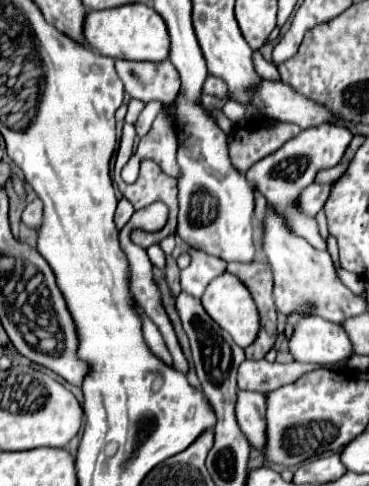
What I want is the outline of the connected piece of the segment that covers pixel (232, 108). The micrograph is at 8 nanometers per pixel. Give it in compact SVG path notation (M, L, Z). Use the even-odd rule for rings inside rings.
M229 100L222 107L222 112L227 116L231 121L237 123L245 119L245 108L243 105Z

